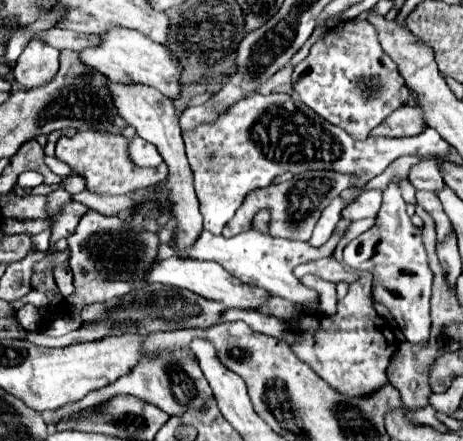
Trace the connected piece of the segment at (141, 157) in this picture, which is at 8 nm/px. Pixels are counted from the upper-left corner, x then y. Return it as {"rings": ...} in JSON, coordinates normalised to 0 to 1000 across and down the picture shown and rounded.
{"rings":[[[292,308],[279,322],[274,336],[279,363],[305,381],[322,381],[322,376],[343,376],[348,372],[348,349],[339,345],[339,336],[330,336],[330,327],[309,322],[300,308]]]}

